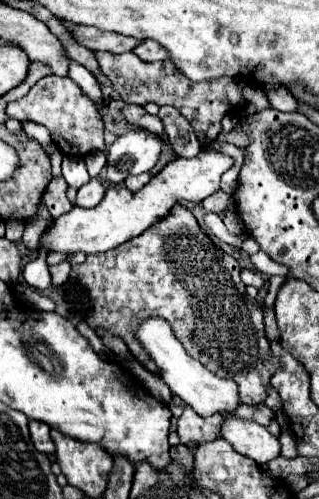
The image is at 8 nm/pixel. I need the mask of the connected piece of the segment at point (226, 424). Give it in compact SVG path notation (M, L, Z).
M235 410L223 414L221 434L235 450L253 458L257 464L265 464L281 452L281 444L273 434L269 434L255 420L239 418Z

